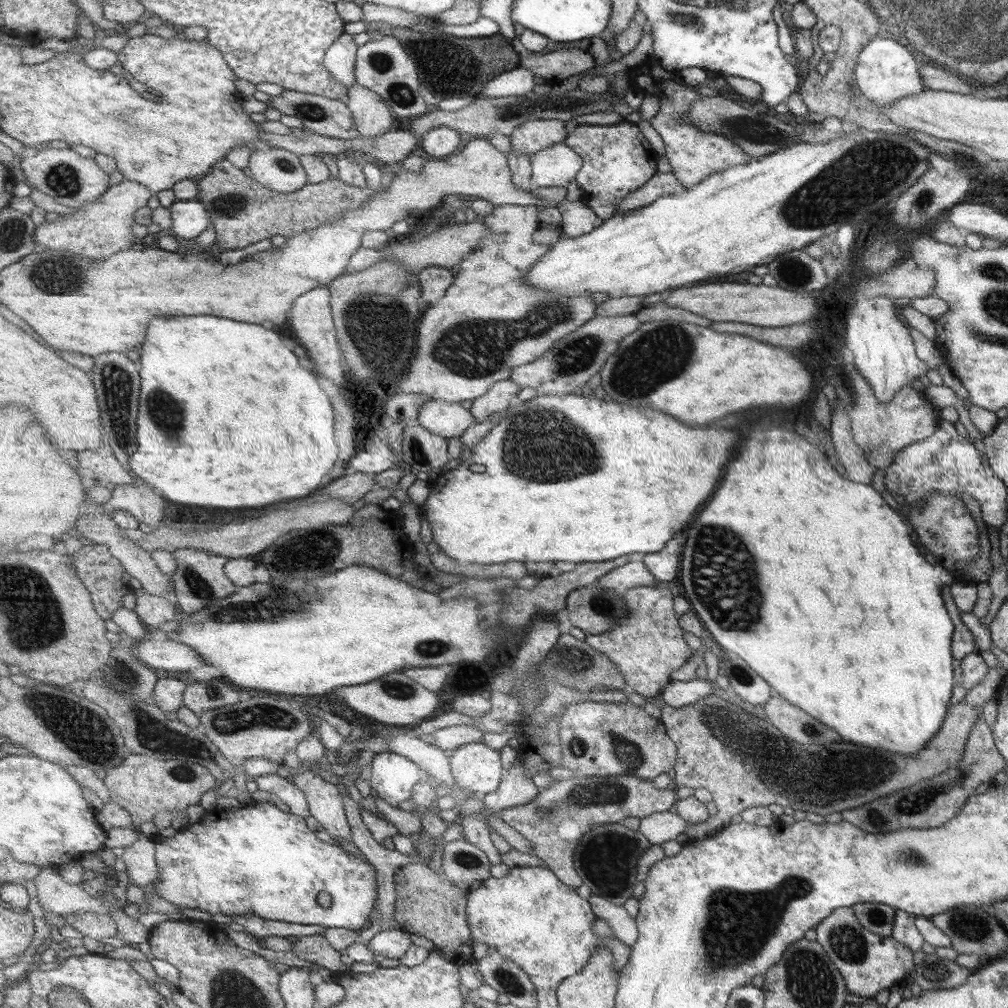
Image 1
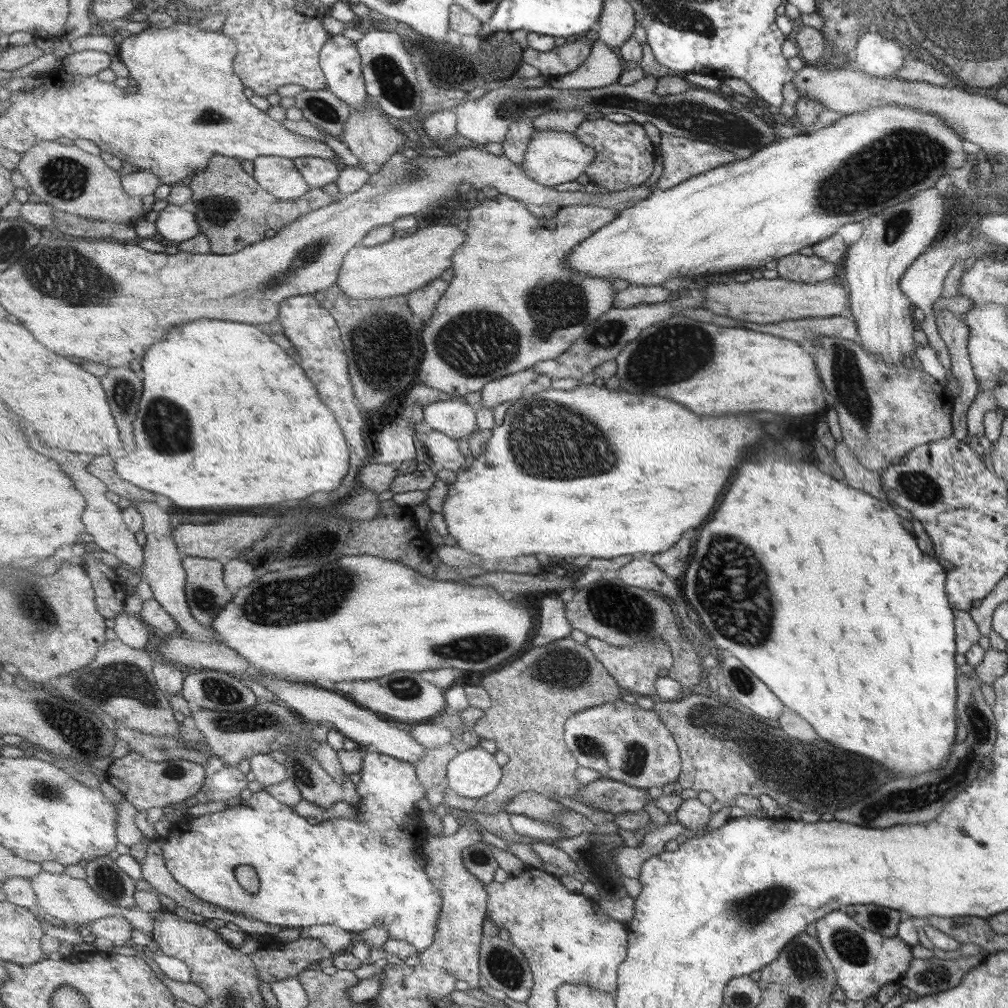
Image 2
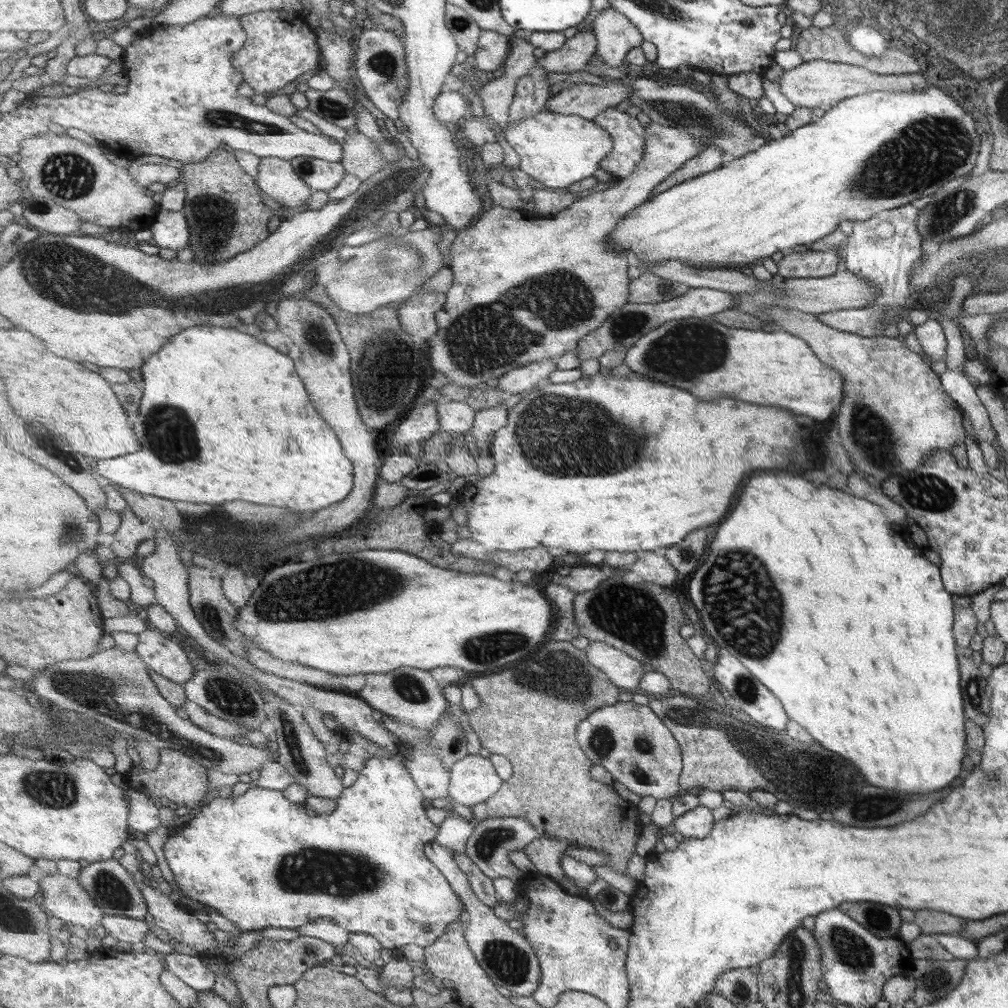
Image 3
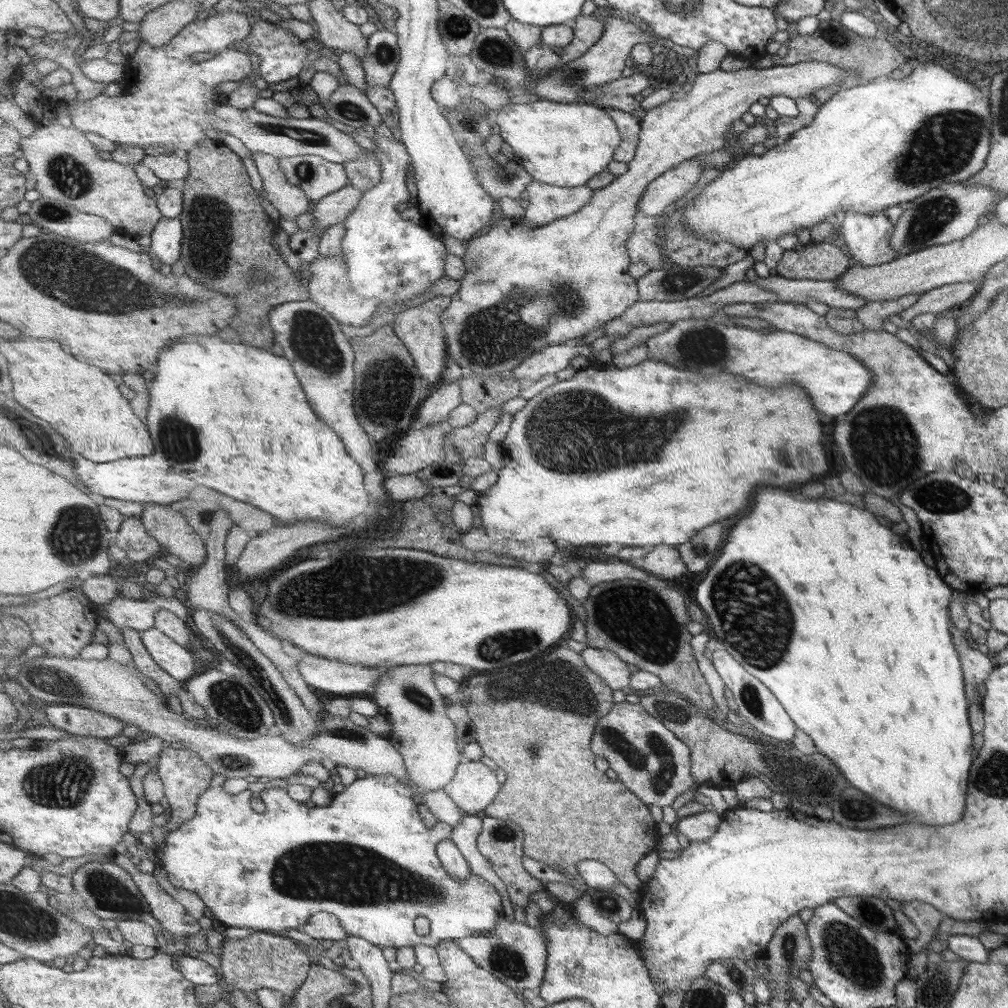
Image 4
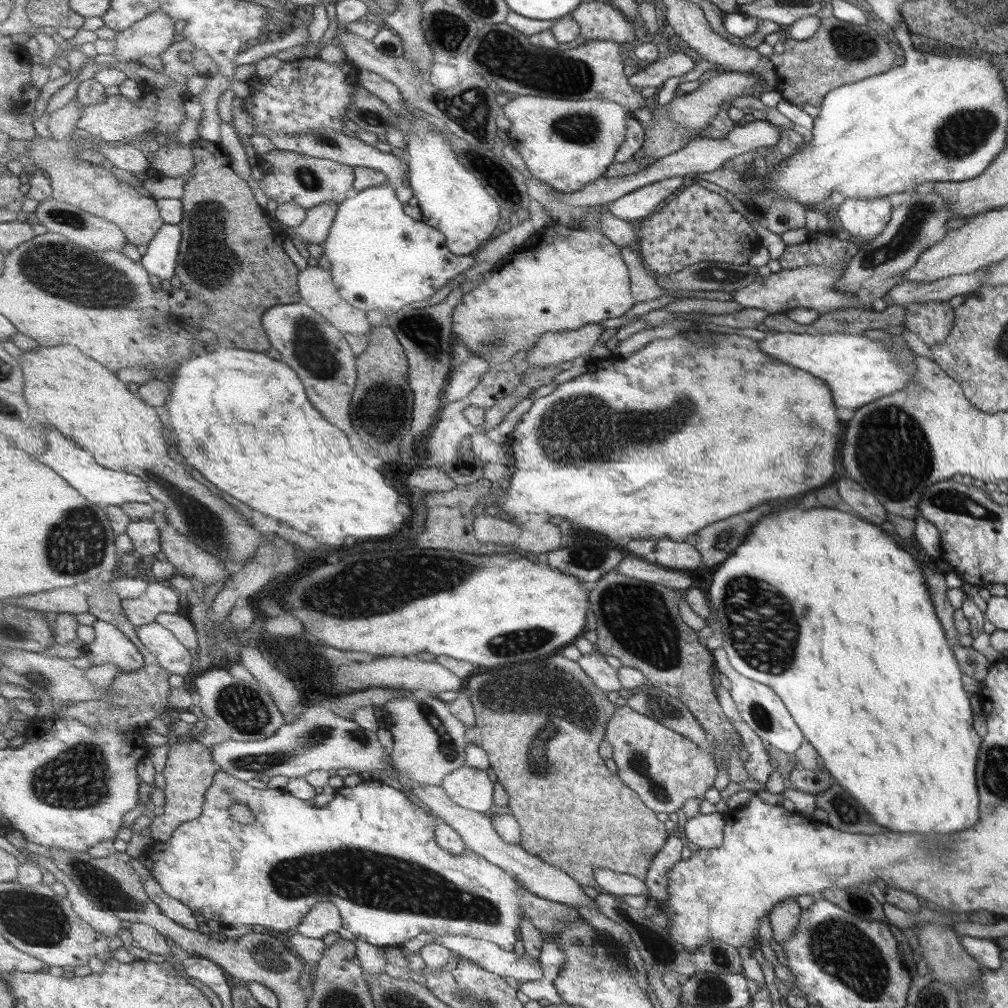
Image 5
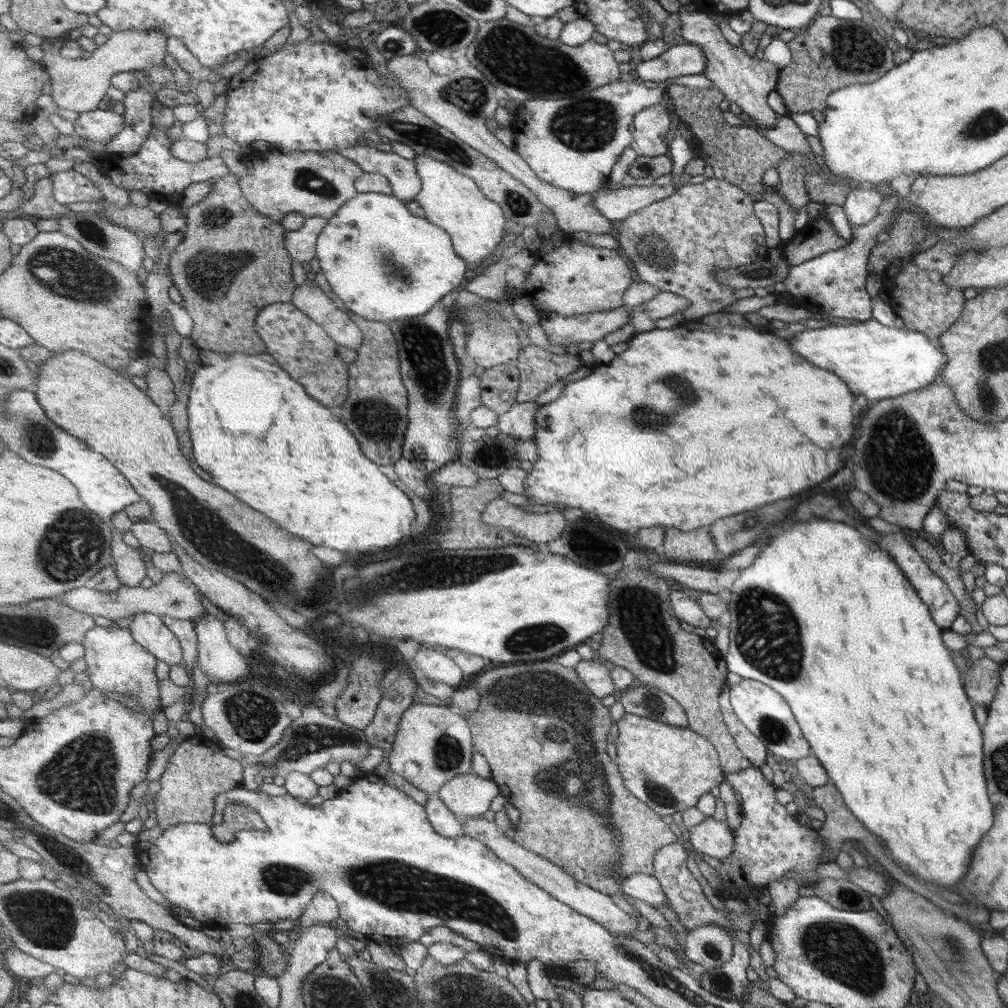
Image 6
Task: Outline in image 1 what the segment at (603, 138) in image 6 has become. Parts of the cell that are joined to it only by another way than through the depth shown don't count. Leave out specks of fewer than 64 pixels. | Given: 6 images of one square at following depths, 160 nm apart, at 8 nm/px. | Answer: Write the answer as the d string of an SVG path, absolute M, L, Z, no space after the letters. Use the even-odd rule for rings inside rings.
M557 143L544 148L532 158L536 186L566 187L582 171L584 160L570 145Z

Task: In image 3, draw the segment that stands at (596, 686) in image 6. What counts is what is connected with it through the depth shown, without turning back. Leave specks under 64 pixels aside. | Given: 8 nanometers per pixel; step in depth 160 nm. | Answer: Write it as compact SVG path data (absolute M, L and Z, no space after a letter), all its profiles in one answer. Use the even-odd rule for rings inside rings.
M590 641L586 649L590 661L600 668L622 690L640 691L640 682L645 676L645 664L626 652L604 642Z

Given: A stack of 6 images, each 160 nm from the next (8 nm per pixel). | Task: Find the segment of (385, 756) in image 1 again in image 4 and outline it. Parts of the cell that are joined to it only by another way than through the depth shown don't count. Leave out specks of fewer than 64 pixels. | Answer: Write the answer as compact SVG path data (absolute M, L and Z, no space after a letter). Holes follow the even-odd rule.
M368 775L365 778L357 779L342 794L333 796L331 803L323 807L305 806L303 802L295 800L290 796L286 787L268 787L257 794L265 804L266 810L263 813L255 812L251 806L254 794L251 790L245 790L239 794L227 794L221 784L222 778L215 776L211 788L202 795L198 802L197 816L181 825L177 830L169 832L166 837L161 867L167 872L168 880L177 888L195 892L204 902L208 914L223 923L226 927L252 928L254 931L282 934L289 928L303 929L309 919L318 912L329 912L339 917L343 928L349 936L360 936L370 940L377 946L389 946L389 948L416 947L427 945L439 946L443 941L456 940L473 935L487 935L498 926L498 920L503 917L503 897L498 888L494 887L486 877L479 876L472 872L467 878L452 877L442 865L438 856L438 845L443 840L450 838L453 827L450 824L438 822L430 829L423 824L419 816L417 802L413 800L413 790L403 781L395 776ZM423 916L431 924L431 932L428 936L418 936L415 928L415 920Z

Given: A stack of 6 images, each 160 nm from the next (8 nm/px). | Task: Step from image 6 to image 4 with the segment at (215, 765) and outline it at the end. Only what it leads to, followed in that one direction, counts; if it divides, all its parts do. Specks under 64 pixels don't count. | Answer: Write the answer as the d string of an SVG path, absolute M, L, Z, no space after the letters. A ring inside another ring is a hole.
M170 746L162 751L157 771L164 783L165 795L169 800L169 808L171 808L171 817L164 824L168 829L167 834L169 834L197 816L199 799L211 788L216 775L195 751L175 746Z

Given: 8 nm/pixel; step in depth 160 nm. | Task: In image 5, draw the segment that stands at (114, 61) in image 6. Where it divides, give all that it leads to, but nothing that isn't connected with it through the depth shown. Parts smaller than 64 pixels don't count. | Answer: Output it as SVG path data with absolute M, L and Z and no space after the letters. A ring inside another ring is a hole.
M152 12L131 28L117 33L115 40L118 43L113 55L118 61L113 65L138 62L145 55L163 55L179 38L179 27L177 20L169 13ZM75 95L75 99L74 99L74 97L71 98L69 100L69 102L67 103L67 105L65 105L62 108L60 108L59 110L56 110L55 112L51 113L51 115L49 116L49 119L46 121L46 123L47 123L47 125L49 127L49 130L52 133L53 138L49 138L49 137L47 137L47 138L45 138L45 137L43 137L43 138L40 138L40 137L35 138L33 140L34 143L31 144L31 150L30 150L29 156L31 157L32 160L34 160L34 164L38 168L38 171L45 172L47 174L47 176L50 178L50 181L51 181L51 184L52 184L52 187L53 187L53 190L54 190L54 198L55 199L63 201L63 202L66 202L66 203L69 203L69 204L72 204L73 206L77 206L79 208L82 208L83 210L86 210L87 212L90 212L91 214L94 214L95 216L110 220L111 222L114 222L117 225L117 227L120 227L121 230L123 230L123 233L125 233L125 237L127 237L127 241L129 241L129 243L131 245L133 245L133 246L147 245L148 246L155 239L155 236L157 236L159 234L159 230L161 230L161 228L163 228L163 225L166 223L164 221L164 218L162 217L162 212L160 211L160 208L158 207L158 201L155 200L155 198L153 198L153 196L149 196L149 197L143 196L143 194L140 194L139 192L137 192L137 190L135 190L135 188L133 188L133 186L131 186L131 184L126 184L125 182L123 182L123 180L119 180L119 178L117 178L117 176L115 176L115 174L113 174L113 172L111 172L111 170L105 170L105 168L101 167L101 165L94 165L93 163L90 163L90 162L85 161L85 160L81 160L81 158L79 158L77 153L82 151L82 147L80 145L81 140L79 138L79 134L81 133L81 131L78 128L78 124L79 124L79 121L80 121L80 118L83 116L83 111L84 111L85 105L81 104L80 102L77 102L77 100L76 100L75 103L72 103L72 102L70 102L71 100L76 100L76 95Z

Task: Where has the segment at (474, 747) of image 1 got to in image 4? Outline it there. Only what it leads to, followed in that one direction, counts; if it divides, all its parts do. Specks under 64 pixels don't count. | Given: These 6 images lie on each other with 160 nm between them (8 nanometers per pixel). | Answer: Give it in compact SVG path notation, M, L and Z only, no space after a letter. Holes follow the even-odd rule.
M463 761L454 780L444 789L465 813L485 811L501 791L497 772L480 761Z

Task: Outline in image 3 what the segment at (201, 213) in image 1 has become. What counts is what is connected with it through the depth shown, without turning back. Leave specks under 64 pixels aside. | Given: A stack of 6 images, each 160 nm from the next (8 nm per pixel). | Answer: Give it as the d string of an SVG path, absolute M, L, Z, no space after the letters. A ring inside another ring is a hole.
M161 208L150 228L158 248L178 252L190 246L191 230L184 210L175 212Z

